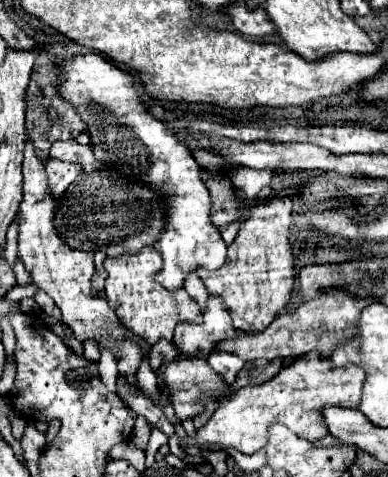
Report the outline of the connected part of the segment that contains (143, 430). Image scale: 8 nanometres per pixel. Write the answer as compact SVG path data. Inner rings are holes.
M138 415L131 435L131 442L139 449L145 450L151 434L150 424L145 417Z

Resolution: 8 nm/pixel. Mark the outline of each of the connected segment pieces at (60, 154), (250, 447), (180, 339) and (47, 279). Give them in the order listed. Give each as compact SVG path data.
M73 139L53 143L49 155L51 155L53 159L59 159L59 161L79 161L79 163L95 161L91 147L89 147L89 145L79 145L79 143L73 141Z
M311 351L295 359L289 367L283 367L281 373L267 383L233 389L225 399L219 401L211 419L203 427L195 429L195 437L181 439L181 447L207 447L209 451L221 449L227 453L241 451L251 455L265 447L267 427L273 423L283 423L299 437L315 441L319 437L319 423L321 435L327 435L327 425L323 423L321 407L357 407L361 399L363 381L363 369L355 365L337 369L321 351Z
M209 293L203 311L203 323L179 323L175 327L173 343L183 357L207 357L215 343L235 335L237 331L229 311L225 311L225 301L221 295Z
M25 141L23 151L23 201L17 211L17 223L19 223L19 259L23 261L25 269L31 275L31 283L43 289L61 309L63 323L73 329L79 341L89 337L99 337L103 347L109 347L115 351L115 347L121 349L119 361L119 373L127 375L129 383L137 387L135 371L141 363L143 349L125 341L123 331L117 327L117 315L113 307L105 299L97 299L89 295L91 277L95 275L93 265L93 251L77 251L69 247L61 235L57 235L57 229L53 227L53 211L57 205L57 197L51 191L45 175L45 159L37 159L37 153L33 147L29 147L29 141Z

